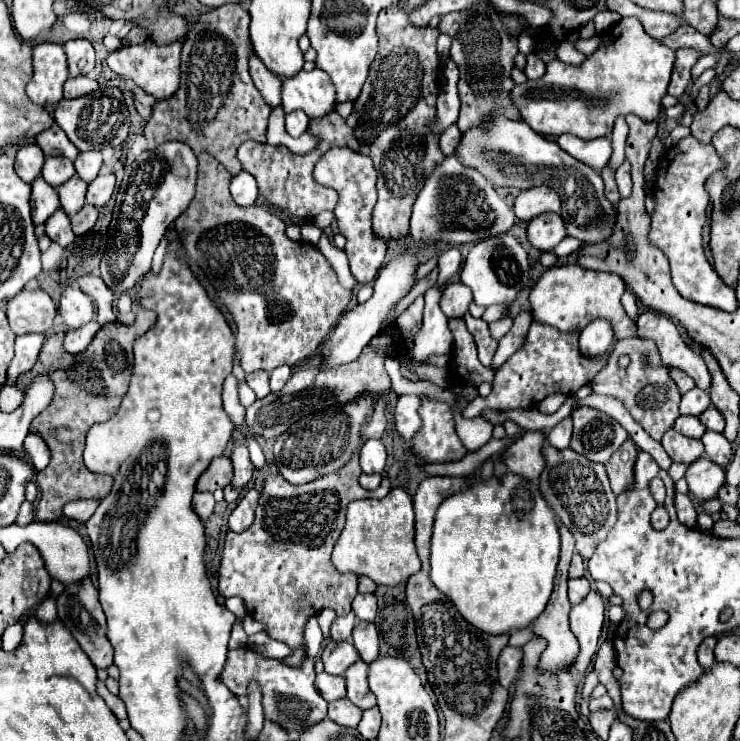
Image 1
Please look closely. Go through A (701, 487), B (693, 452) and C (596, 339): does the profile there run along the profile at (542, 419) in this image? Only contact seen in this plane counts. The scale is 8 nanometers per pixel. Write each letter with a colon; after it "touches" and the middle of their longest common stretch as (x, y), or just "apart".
A: apart
B: apart
C: apart

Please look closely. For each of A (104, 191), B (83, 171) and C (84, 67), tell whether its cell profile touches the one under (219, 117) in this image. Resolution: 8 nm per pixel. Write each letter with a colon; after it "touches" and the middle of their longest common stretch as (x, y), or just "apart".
A: apart
B: apart
C: apart

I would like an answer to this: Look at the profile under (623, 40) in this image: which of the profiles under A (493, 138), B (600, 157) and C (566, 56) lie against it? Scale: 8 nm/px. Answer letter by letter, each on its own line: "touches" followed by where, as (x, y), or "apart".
A: touches (535, 130)
B: touches (580, 137)
C: touches (570, 63)

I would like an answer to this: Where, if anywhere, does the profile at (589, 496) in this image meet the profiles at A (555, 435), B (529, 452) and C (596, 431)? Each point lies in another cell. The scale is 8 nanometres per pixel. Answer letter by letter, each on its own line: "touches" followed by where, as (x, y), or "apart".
A: touches (556, 448)
B: touches (545, 460)
C: touches (586, 457)

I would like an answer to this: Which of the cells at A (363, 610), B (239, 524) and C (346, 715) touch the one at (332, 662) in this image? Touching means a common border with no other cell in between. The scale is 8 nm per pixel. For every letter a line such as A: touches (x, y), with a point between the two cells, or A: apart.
A: apart
B: apart
C: apart

